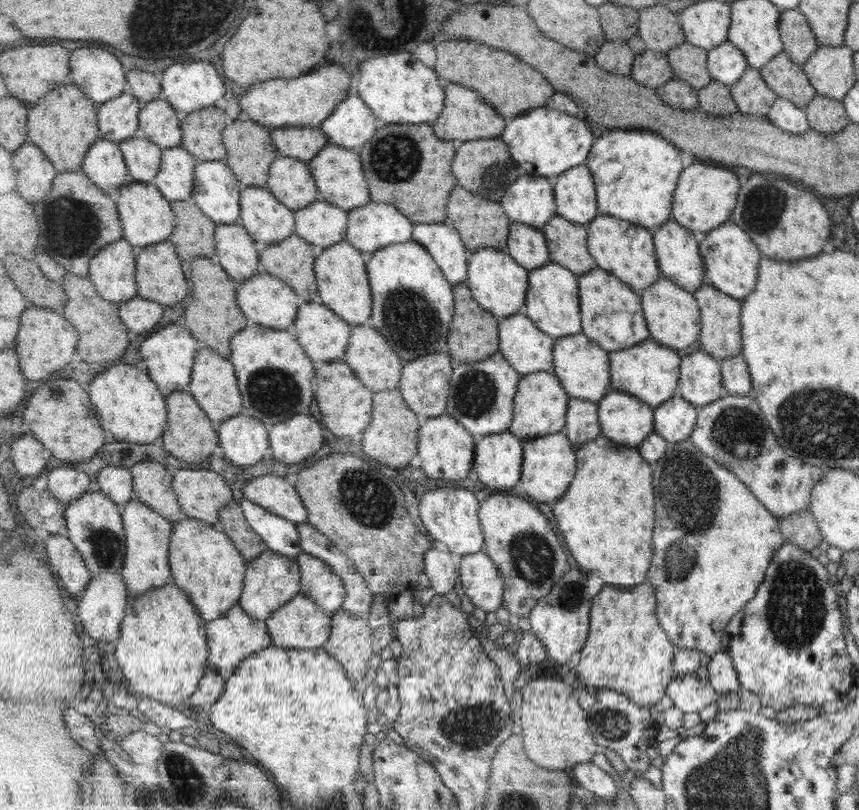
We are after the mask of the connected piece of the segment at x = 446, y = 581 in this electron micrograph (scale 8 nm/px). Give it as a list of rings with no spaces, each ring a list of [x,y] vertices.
[[[435,546],[425,554],[425,570],[430,587],[443,595],[455,590],[460,579],[458,558],[441,546]]]

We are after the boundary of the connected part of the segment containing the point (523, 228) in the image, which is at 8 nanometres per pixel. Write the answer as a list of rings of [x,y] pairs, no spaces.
[[[512,222],[507,252],[530,271],[551,262],[548,238],[541,229]]]

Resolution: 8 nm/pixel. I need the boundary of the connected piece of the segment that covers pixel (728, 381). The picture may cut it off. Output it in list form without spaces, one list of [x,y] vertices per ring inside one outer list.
[[[743,354],[720,360],[726,394],[748,396],[753,390],[752,373]]]

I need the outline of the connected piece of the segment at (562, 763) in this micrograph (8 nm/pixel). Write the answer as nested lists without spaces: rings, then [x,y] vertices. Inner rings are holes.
[[[535,680],[523,688],[521,726],[529,758],[549,770],[571,771],[574,766],[593,760],[603,748],[593,736],[587,710],[579,706],[573,686],[563,680]]]

